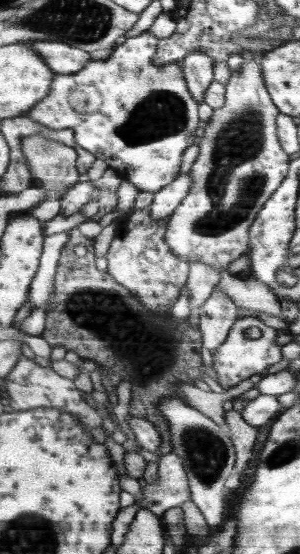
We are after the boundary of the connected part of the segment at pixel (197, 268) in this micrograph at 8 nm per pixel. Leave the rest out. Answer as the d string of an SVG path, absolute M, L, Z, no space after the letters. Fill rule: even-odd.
M199 260L190 262L185 286L189 288L188 306L191 310L201 307L219 282L219 271Z

